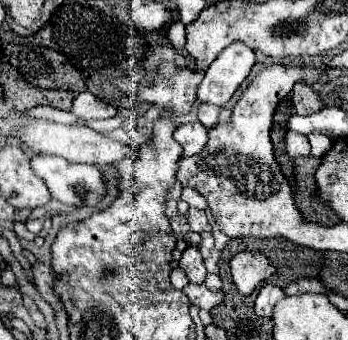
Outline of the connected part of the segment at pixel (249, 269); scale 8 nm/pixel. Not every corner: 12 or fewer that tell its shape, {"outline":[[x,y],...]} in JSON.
{"outline":[[258,252],[230,260],[236,288],[248,296],[276,272]]}

